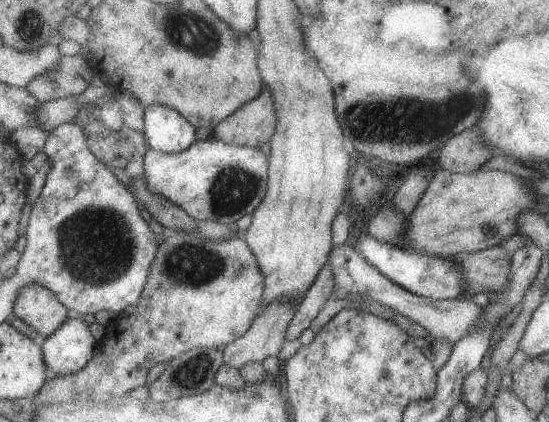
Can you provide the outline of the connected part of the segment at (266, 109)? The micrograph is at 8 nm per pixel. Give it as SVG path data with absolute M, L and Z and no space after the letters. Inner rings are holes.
M264 87L260 97L222 121L211 132L211 136L230 144L260 147L272 141L277 127L276 101L272 91Z

